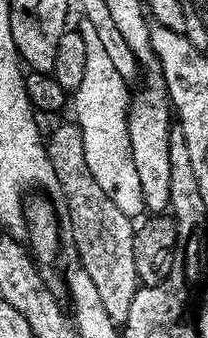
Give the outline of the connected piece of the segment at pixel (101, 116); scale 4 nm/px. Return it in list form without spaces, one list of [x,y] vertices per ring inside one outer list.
[[[83,23],[80,31],[88,46],[88,63],[84,66],[84,82],[80,82],[78,89],[72,93],[72,108],[74,104],[74,112],[78,115],[76,123],[84,138],[88,170],[92,170],[92,178],[100,182],[100,190],[104,190],[104,194],[108,194],[108,198],[116,202],[116,206],[125,216],[138,218],[143,215],[146,204],[141,194],[140,179],[129,140],[132,92],[126,89],[129,88],[128,81],[116,74],[116,66],[112,66],[94,27]]]

